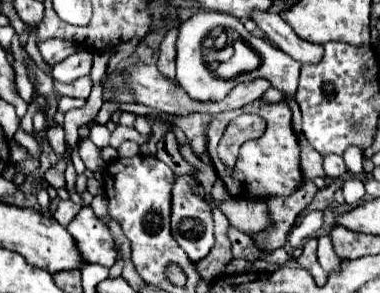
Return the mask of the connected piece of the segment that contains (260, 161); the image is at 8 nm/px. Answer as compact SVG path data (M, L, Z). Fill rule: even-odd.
M254 100L250 104L246 104L244 108L232 110L232 112L222 112L216 114L214 120L210 122L208 128L208 154L212 156L212 162L216 166L218 176L224 180L224 184L232 190L234 198L246 198L246 200L258 200L258 198L268 198L268 196L278 196L278 194L292 194L294 190L298 190L298 186L302 186L302 170L300 170L300 146L292 128L292 112L288 108L286 102L278 102L278 104L266 104L262 100ZM242 112L246 114L258 114L266 120L266 132L256 138L256 140L248 140L240 146L240 154L238 160L234 164L234 168L228 168L220 158L218 158L218 142L226 130L226 126L238 118Z

